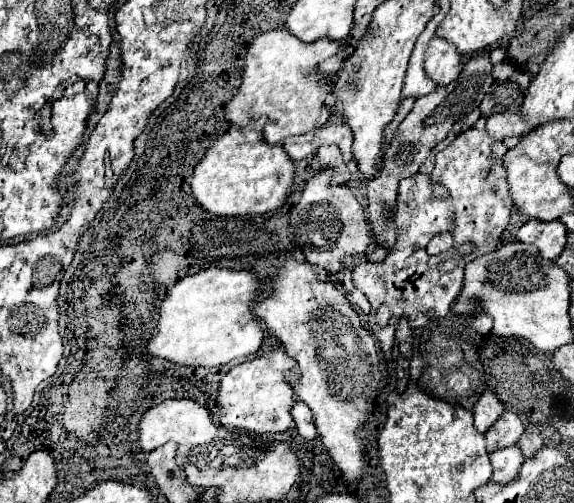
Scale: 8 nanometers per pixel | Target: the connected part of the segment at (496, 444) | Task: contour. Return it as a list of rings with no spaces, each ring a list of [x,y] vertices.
[[[514,413],[502,415],[502,419],[486,433],[488,453],[516,445],[518,439],[522,437],[522,433],[524,433],[524,425],[518,415],[514,415]]]

